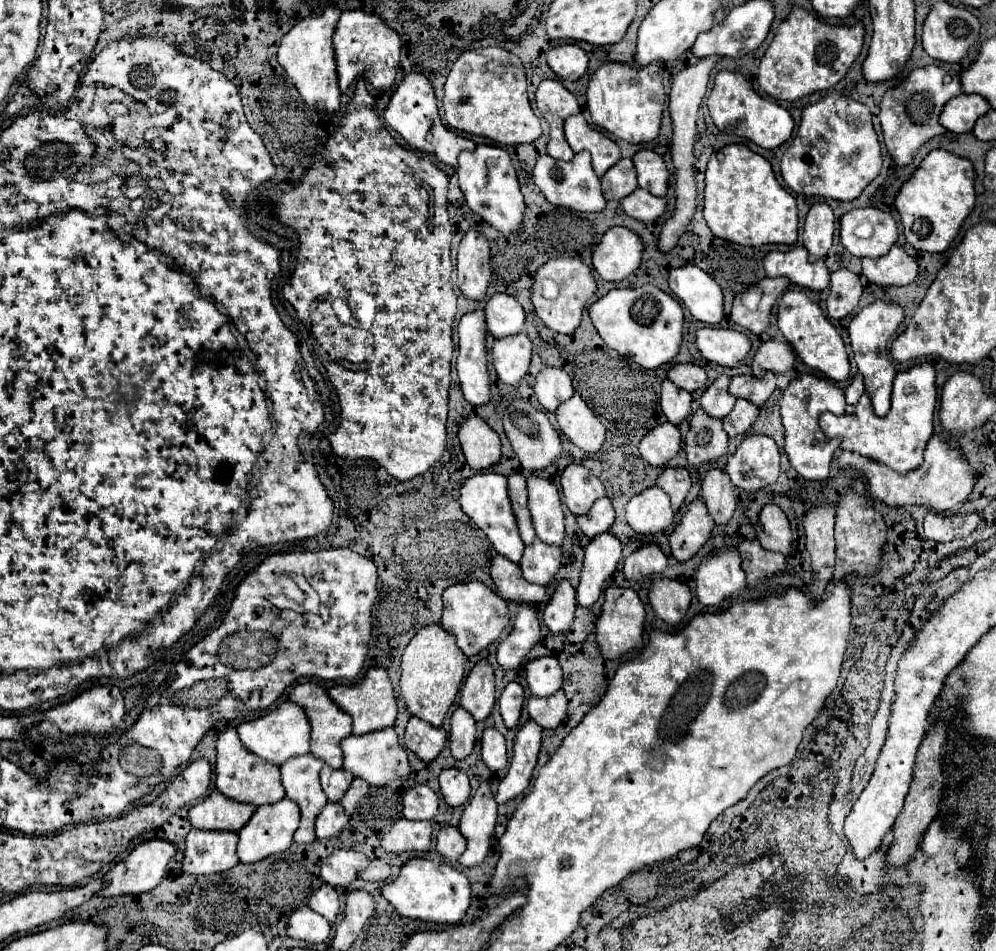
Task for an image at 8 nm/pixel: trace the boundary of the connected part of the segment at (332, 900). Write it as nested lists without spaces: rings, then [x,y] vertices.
[[[322,884],[322,886],[310,896],[308,906],[310,906],[314,912],[322,914],[328,922],[336,922],[338,908],[340,908],[338,892],[336,892],[330,884]]]

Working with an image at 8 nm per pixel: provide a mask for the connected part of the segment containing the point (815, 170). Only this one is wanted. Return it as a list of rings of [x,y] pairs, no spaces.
[[[836,94],[820,98],[802,110],[802,122],[794,142],[782,156],[782,178],[796,194],[820,196],[828,200],[854,200],[878,176],[882,152],[872,128],[868,106]]]

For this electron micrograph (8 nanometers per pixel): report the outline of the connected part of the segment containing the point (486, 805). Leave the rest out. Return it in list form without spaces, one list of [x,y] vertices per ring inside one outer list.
[[[482,782],[466,806],[458,826],[462,836],[468,840],[468,846],[460,856],[462,866],[476,866],[488,856],[490,838],[496,826],[496,806],[490,784]]]

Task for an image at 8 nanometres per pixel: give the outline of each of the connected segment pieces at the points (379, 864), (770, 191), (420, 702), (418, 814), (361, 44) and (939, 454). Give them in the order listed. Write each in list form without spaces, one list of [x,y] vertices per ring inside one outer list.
[[[376,858],[372,860],[366,870],[360,872],[362,880],[378,880],[378,882],[386,882],[390,878],[390,866],[384,858]]]
[[[728,144],[712,154],[706,168],[704,218],[718,238],[742,246],[794,244],[798,238],[794,196],[776,182],[770,162],[746,148],[746,144]]]
[[[440,624],[420,628],[402,654],[400,688],[408,712],[422,718],[424,722],[430,722],[432,726],[442,726],[442,720],[446,718],[446,712],[452,706],[464,680],[464,664],[466,656],[462,650],[458,650],[452,632],[444,630]]]
[[[414,786],[404,794],[402,814],[410,820],[432,820],[438,812],[438,796],[428,786]]]
[[[344,10],[334,32],[334,48],[342,92],[346,92],[348,86],[360,76],[378,90],[388,90],[394,84],[402,42],[400,36],[380,16],[368,14],[364,10]]]
[[[936,434],[930,438],[930,442],[926,446],[924,462],[916,470],[910,470],[904,476],[890,470],[888,466],[882,466],[880,462],[874,462],[870,458],[862,458],[860,454],[854,454],[854,452],[842,452],[840,464],[852,466],[854,470],[858,470],[866,478],[868,488],[874,498],[878,498],[890,506],[922,504],[934,512],[946,512],[946,510],[954,508],[956,504],[964,502],[968,498],[968,494],[972,492],[974,476],[976,476],[974,468],[966,462],[962,450],[958,446],[948,444],[946,440],[942,440]]]

